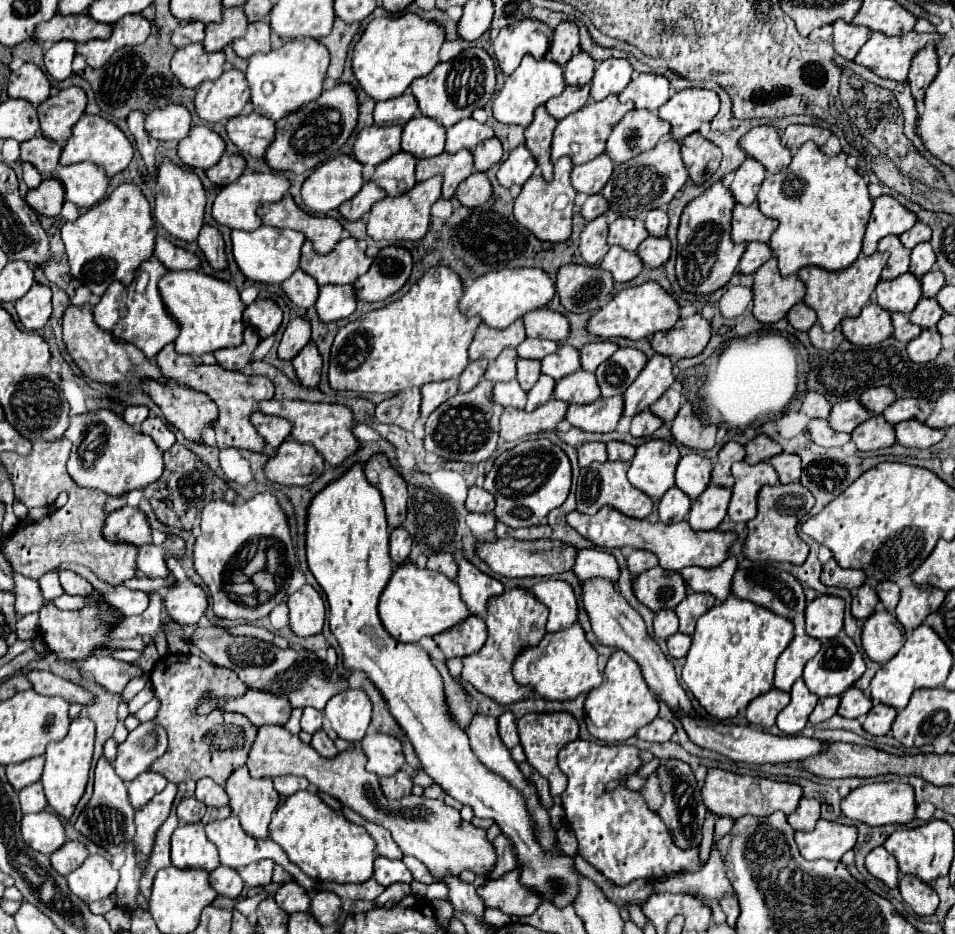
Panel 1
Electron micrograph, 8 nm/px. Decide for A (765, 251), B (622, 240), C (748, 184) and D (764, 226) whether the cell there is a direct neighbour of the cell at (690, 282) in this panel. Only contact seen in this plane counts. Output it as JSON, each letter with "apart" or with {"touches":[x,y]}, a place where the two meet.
{"A":{"touches":[741,256]},"B":"apart","C":{"touches":[732,195]},"D":{"touches":[731,228]}}

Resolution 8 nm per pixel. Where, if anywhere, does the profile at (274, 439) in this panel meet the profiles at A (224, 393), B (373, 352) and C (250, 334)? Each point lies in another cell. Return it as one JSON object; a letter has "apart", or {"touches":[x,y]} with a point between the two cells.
{"A":{"touches":[255,428]},"B":"apart","C":"apart"}

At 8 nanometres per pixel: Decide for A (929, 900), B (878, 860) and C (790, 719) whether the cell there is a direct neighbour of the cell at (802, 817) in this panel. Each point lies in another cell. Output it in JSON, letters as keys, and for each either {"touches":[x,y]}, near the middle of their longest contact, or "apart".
{"A":"apart","B":"apart","C":"apart"}

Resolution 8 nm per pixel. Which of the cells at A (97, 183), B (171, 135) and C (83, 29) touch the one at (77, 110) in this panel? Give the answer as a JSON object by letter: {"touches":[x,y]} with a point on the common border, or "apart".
{"A":"apart","B":"apart","C":"apart"}

